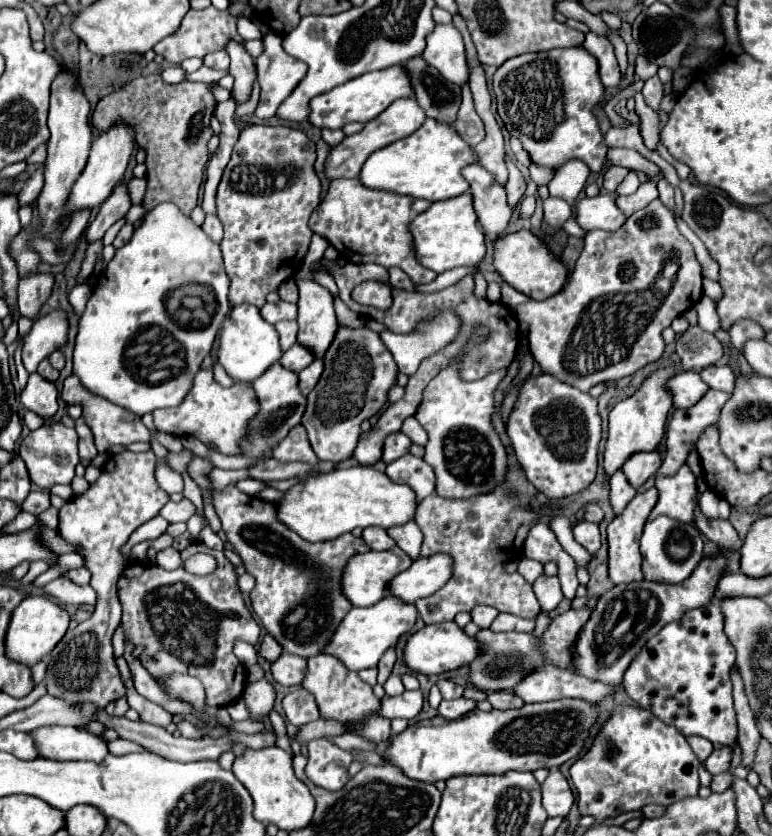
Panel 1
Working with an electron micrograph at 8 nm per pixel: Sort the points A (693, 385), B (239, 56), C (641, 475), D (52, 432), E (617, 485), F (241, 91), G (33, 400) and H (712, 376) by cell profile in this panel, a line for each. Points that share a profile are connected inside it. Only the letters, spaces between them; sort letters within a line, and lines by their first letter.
A
B F
C
D
E
G
H

